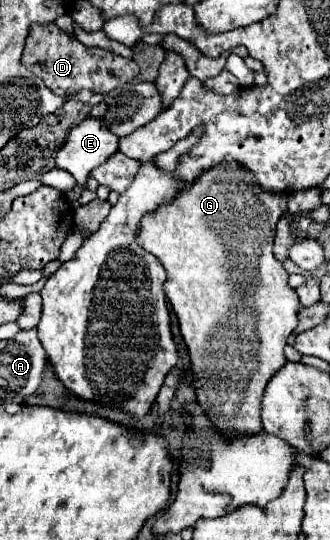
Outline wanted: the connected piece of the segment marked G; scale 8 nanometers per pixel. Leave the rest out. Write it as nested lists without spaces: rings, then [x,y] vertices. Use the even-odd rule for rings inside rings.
[[[224,164],[204,172],[196,182],[186,184],[172,202],[144,216],[136,238],[168,272],[164,290],[178,316],[180,334],[190,354],[190,372],[198,402],[226,436],[256,434],[262,430],[260,400],[264,386],[286,364],[284,346],[298,324],[300,300],[294,288],[288,286],[288,272],[272,252],[276,222],[284,214],[286,202],[286,194],[264,192],[238,164]]]

